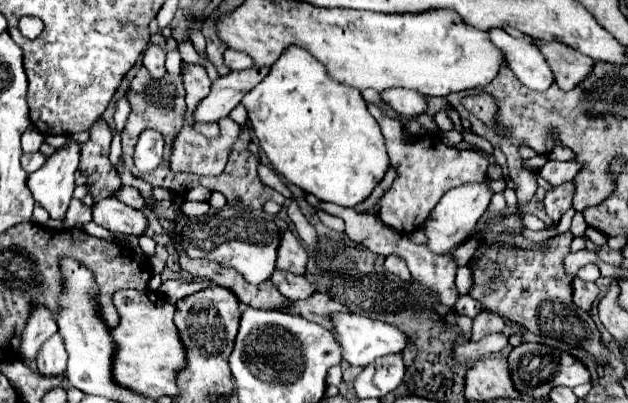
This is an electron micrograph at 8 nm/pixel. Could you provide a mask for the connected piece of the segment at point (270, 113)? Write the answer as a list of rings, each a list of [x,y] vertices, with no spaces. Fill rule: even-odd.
[[[288,48],[274,62],[270,74],[244,96],[242,104],[248,110],[248,118],[254,134],[258,136],[260,148],[266,152],[270,164],[280,176],[322,202],[334,202],[344,208],[354,208],[372,194],[376,184],[390,168],[390,158],[378,122],[368,112],[360,90],[338,84],[324,70],[326,68],[306,50]]]

